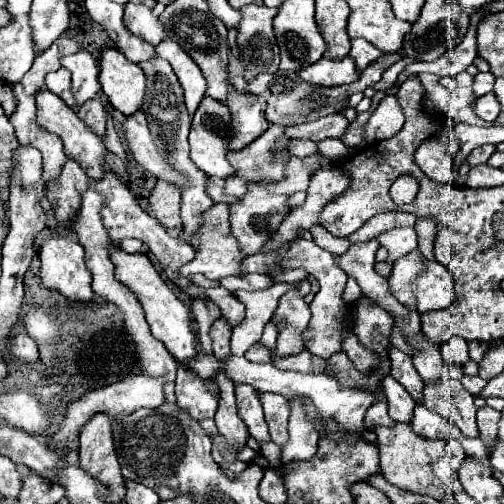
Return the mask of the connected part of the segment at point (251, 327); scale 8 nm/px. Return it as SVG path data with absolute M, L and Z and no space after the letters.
M299 281L297 283L275 283L269 289L253 291L253 293L247 293L247 291L235 293L235 297L245 305L247 313L245 313L243 323L233 327L231 355L245 355L245 351L261 339L263 327L273 317L279 299L295 287L299 287Z

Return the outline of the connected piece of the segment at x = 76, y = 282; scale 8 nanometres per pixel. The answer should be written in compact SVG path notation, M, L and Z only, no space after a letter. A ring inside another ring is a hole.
M49 237L41 245L41 281L73 301L91 301L91 273L85 265L83 247L71 237Z

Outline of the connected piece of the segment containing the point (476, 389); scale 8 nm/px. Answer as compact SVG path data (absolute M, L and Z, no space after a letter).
M465 375L465 377L461 379L461 383L463 383L463 387L465 387L469 393L473 393L473 396L475 396L485 387L487 381L479 376Z

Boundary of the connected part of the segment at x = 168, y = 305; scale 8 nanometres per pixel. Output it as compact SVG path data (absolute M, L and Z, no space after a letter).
M119 245L111 249L111 261L115 265L115 277L123 281L135 295L139 295L139 303L143 303L143 311L147 317L147 323L151 327L151 333L163 341L163 345L169 349L169 353L183 365L187 365L189 359L195 357L195 333L193 333L193 321L187 311L187 307L175 297L175 293L167 287L167 283L159 277L151 261L143 253L125 253Z

